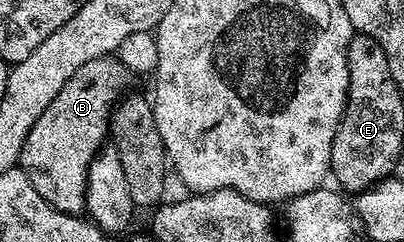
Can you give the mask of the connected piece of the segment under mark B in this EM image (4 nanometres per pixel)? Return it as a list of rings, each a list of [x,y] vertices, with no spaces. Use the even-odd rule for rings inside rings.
[[[112,55],[86,61],[86,65],[62,85],[58,97],[46,105],[46,113],[34,121],[34,129],[30,129],[26,145],[22,145],[18,166],[30,185],[38,189],[38,197],[45,199],[54,209],[68,215],[80,215],[84,211],[88,166],[109,138],[112,108],[121,98],[128,77],[130,71]]]

